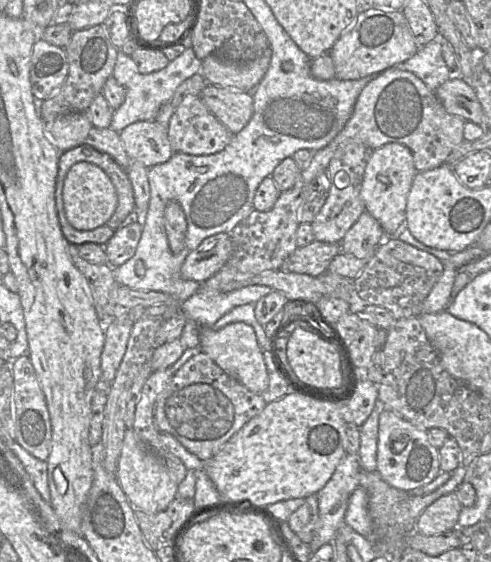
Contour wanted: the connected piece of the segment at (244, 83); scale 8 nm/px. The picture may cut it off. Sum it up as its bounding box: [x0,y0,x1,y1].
[200,48,270,92]

